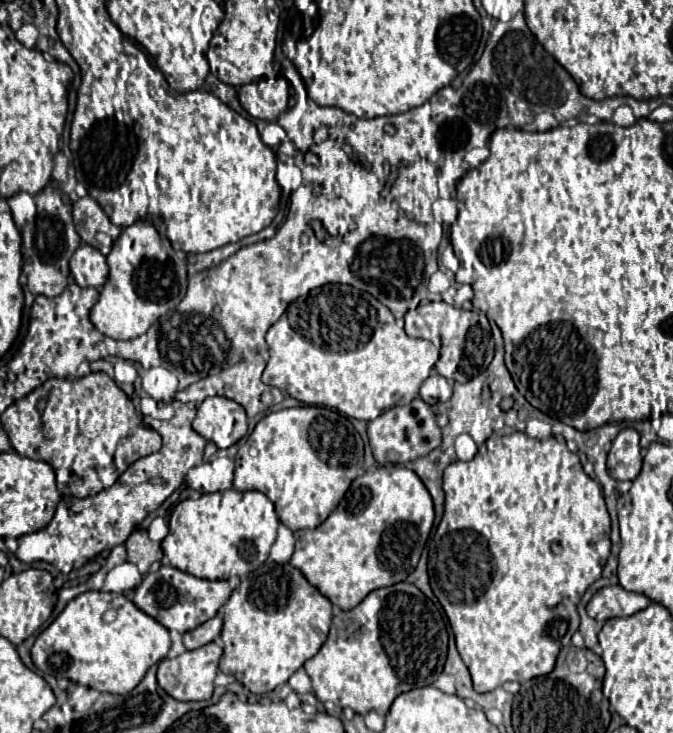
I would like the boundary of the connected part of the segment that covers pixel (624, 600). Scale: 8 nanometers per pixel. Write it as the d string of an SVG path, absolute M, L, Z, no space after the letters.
M621 585L603 587L589 603L587 603L587 615L597 621L607 621L611 617L621 615L633 615L641 609L645 609L651 601L641 593L627 593Z

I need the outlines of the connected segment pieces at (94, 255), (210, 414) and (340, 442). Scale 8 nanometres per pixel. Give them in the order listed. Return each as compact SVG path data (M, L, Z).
M87 243L79 245L79 249L73 253L69 265L71 265L71 273L79 287L99 289L107 281L109 269L107 269L105 255L101 255L99 249L95 249Z
M207 397L197 407L193 429L219 449L227 449L247 433L245 409L227 397Z
M303 405L303 407L291 407L291 409L281 409L281 411L275 411L275 413L269 413L267 417L263 417L253 433L247 437L247 441L239 447L239 453L237 453L237 459L235 459L235 479L233 479L233 489L237 491L261 491L265 493L273 505L275 505L275 511L279 515L279 521L283 525L287 525L289 529L297 531L297 529L315 529L319 527L329 515L331 511L337 507L340 501L345 496L345 491L348 491L351 486L351 481L356 479L358 476L362 475L365 472L363 469L363 441L361 441L361 435L355 431L353 423L339 411L335 409L327 409L327 407L309 407L309 405Z

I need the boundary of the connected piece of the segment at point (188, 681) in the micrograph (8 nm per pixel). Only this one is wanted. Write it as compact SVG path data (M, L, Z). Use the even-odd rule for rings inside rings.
M207 643L199 649L185 651L175 659L163 659L157 669L157 683L177 701L203 701L213 695L213 679L217 675L217 663L221 659L223 649L217 643Z

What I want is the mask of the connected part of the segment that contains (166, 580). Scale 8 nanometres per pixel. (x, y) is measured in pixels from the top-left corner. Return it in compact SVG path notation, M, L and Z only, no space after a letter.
M163 565L155 573L147 573L141 581L141 585L135 589L133 603L145 611L147 615L155 617L161 625L167 629L175 629L179 633L187 633L201 623L209 621L211 617L217 615L219 607L225 605L225 601L231 595L231 587L227 581L207 581L193 577L185 571L179 571L171 565Z

